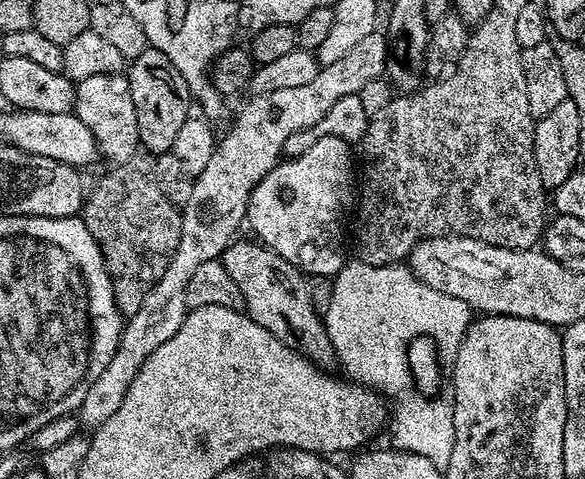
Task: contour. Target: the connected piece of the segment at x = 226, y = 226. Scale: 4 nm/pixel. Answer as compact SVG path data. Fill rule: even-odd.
M381 32L364 35L360 43L354 44L336 63L321 66L316 79L303 83L301 87L287 87L281 91L253 94L250 102L238 113L226 134L217 138L212 159L204 163L204 171L194 177L192 195L188 203L181 206L182 226L180 243L176 243L176 255L168 263L164 275L148 291L148 299L128 319L118 340L118 349L113 359L92 387L84 395L80 410L82 421L89 427L97 427L116 415L132 379L160 343L164 343L180 329L188 312L186 292L188 282L204 263L217 261L231 241L239 236L238 228L246 221L246 209L255 187L264 175L272 171L283 156L282 148L288 143L288 135L304 131L332 111L332 103L344 99L344 95L358 95L364 83L382 77L386 72L388 42Z

